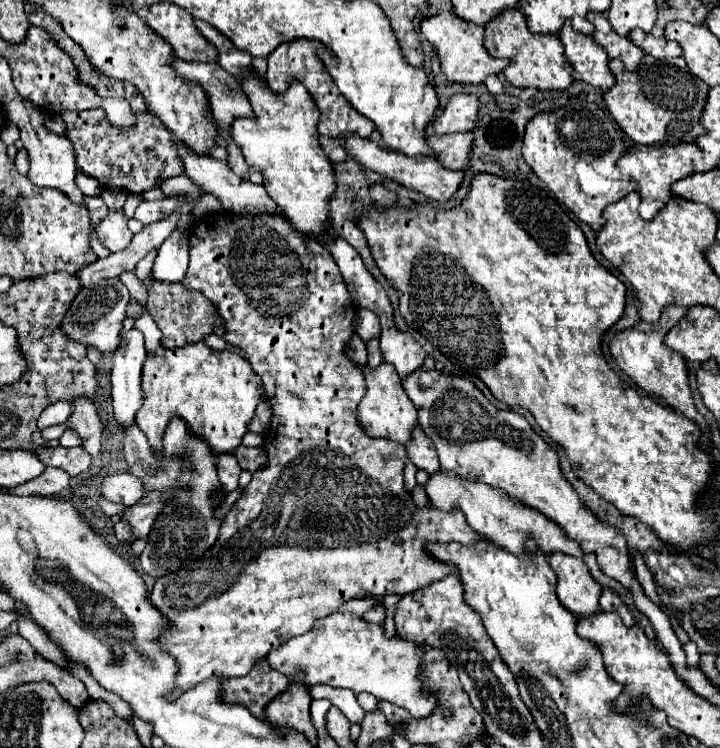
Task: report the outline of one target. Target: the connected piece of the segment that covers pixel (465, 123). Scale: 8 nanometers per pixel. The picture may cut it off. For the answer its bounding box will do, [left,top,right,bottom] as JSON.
[433,94,479,134]

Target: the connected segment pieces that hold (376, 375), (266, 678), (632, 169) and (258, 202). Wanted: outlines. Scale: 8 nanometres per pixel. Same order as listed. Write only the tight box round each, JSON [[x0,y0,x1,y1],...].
[[359,362,417,444],[223,660,289,718],[619,144,697,220],[179,144,279,216]]

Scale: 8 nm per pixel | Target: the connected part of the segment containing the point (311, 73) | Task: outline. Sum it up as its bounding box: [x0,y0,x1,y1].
[267,40,373,138]

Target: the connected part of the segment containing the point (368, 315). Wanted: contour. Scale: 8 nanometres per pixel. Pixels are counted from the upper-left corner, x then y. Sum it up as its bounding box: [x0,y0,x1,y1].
[353,310,381,342]

